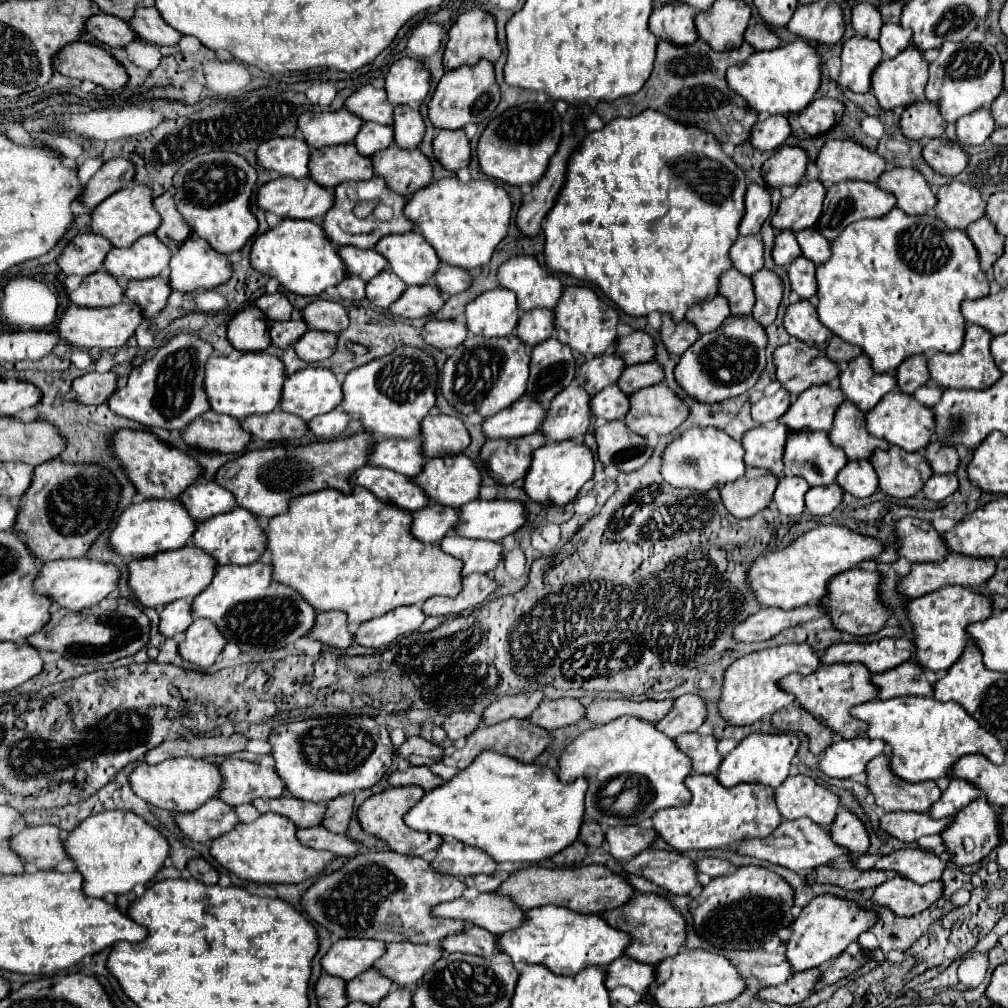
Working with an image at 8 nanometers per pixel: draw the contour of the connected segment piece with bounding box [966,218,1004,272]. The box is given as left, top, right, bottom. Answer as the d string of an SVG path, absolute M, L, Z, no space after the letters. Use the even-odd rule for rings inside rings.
M988 218L976 220L974 224L970 224L970 228L966 228L966 232L974 242L974 246L978 248L980 264L982 264L982 270L986 272L1002 256L1004 238L998 234L996 226Z

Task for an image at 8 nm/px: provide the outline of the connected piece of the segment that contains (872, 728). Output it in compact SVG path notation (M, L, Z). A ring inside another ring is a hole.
M932 696L870 700L850 708L850 714L868 724L868 738L878 738L886 744L884 754L890 758L890 770L906 782L950 776L950 764L966 754L982 754L992 764L1006 760L1006 748L970 718L958 702L938 702Z

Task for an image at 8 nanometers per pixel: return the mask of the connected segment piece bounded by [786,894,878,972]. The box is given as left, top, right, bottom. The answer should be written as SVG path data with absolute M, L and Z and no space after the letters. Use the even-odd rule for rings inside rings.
M824 894L814 898L800 916L790 924L790 938L786 940L786 960L790 962L794 972L804 972L810 968L818 968L830 958L836 958L844 952L844 948L854 942L862 932L866 932L874 922L876 914L868 910L860 910L854 902Z

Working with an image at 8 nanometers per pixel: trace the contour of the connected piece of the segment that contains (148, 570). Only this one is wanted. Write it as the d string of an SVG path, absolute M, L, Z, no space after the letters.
M188 544L178 550L170 552L158 552L154 556L146 558L136 558L130 562L130 580L128 586L134 590L136 598L140 600L142 606L162 610L166 604L178 600L178 598L194 598L198 596L214 578L218 562L210 558L208 552L202 548Z

